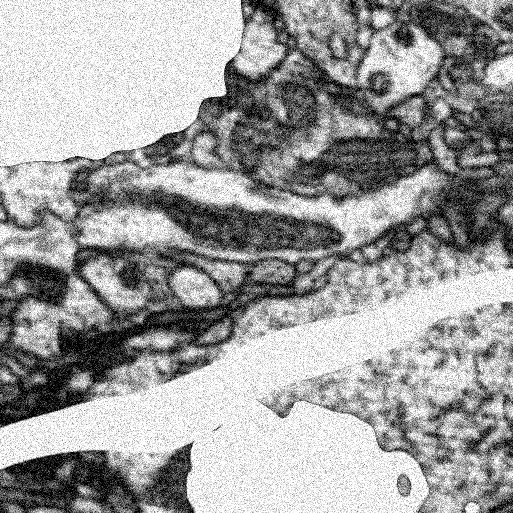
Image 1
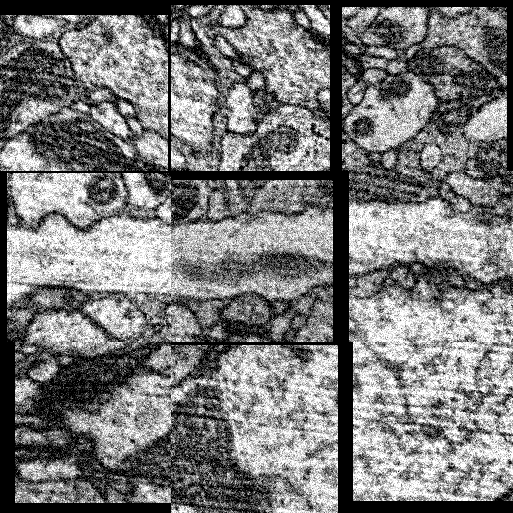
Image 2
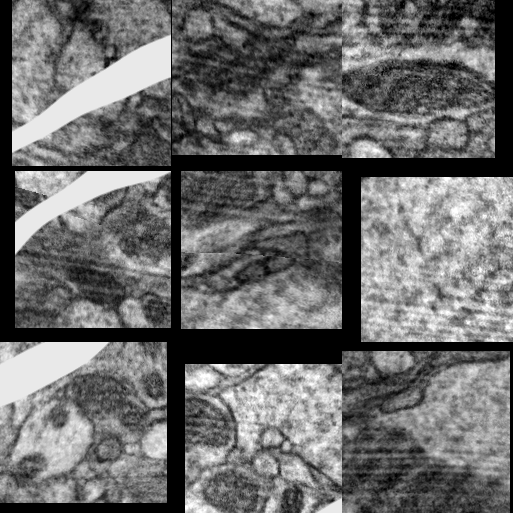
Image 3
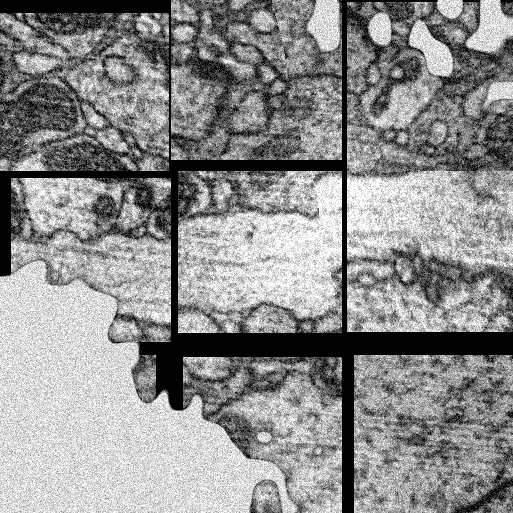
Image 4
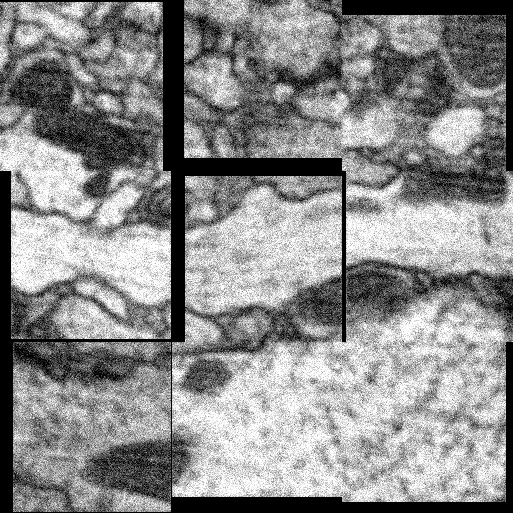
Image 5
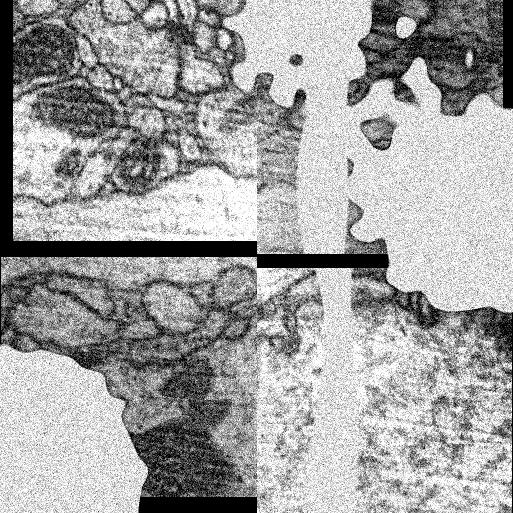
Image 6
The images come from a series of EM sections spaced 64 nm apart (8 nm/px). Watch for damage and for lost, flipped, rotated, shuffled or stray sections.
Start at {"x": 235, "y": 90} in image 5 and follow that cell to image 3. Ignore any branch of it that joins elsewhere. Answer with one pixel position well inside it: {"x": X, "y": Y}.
{"x": 82, "y": 68}

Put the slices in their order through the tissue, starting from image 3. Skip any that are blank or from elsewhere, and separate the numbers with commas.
3, 1, 2, 4, 6, 5

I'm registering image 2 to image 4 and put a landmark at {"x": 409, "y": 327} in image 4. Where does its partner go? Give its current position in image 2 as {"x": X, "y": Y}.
{"x": 410, "y": 336}

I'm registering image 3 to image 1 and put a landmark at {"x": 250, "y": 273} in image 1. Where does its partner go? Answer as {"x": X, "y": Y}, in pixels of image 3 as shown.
{"x": 423, "y": 138}

